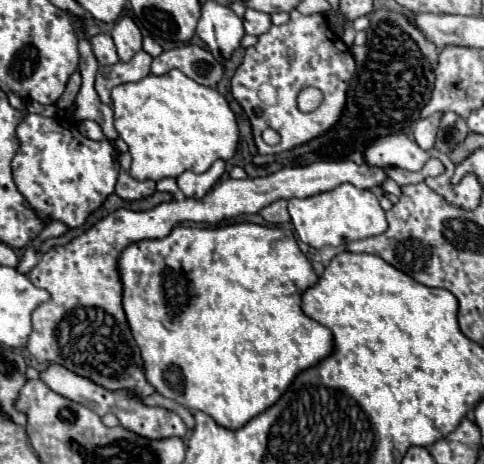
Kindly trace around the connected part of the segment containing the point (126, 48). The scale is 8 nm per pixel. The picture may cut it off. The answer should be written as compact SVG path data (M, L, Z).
M122 16L114 28L112 28L112 38L118 48L118 56L122 62L128 62L138 50L142 50L142 34L136 22L130 16Z

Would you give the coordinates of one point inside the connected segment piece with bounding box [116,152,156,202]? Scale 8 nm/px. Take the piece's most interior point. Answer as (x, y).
(129, 188)

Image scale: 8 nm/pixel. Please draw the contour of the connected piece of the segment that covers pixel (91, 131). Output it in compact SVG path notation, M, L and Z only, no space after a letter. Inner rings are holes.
M80 120L80 122L78 122L78 130L80 130L86 138L92 138L92 140L102 140L102 138L104 138L102 128L100 128L96 122L92 122L92 120Z

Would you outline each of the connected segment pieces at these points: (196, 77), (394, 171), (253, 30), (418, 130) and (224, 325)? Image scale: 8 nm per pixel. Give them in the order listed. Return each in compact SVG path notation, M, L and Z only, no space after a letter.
M180 44L162 52L152 62L152 74L166 74L172 68L178 68L194 82L210 88L216 88L224 74L222 62L218 62L208 48L198 44Z
M384 168L386 176L392 178L398 186L404 186L404 184L416 184L416 182L422 182L424 176L422 172L408 172L408 170L402 170L402 168Z
M246 8L246 12L244 12L244 30L246 30L246 34L260 36L270 26L272 24L270 24L270 16L268 14L258 12L258 10L252 10L252 8Z
M440 112L418 120L414 126L414 140L422 150L432 150L434 148L434 140L436 140L436 130L438 130L438 122L440 122Z
M236 222L236 224L210 226L210 228L176 226L166 238L140 240L140 242L130 244L118 258L118 270L120 270L120 278L122 278L122 306L124 306L132 336L140 348L140 354L144 360L146 380L156 388L158 394L162 394L170 400L176 400L178 404L186 406L188 410L202 410L202 412L210 414L224 428L236 430L236 428L244 426L248 420L252 420L256 414L264 412L292 384L292 380L296 378L298 372L318 364L332 352L332 332L326 326L318 324L316 320L308 318L300 308L300 294L308 286L316 284L318 276L314 274L308 258L302 254L292 230L288 230L288 228L258 226L258 224L250 224L250 222Z

